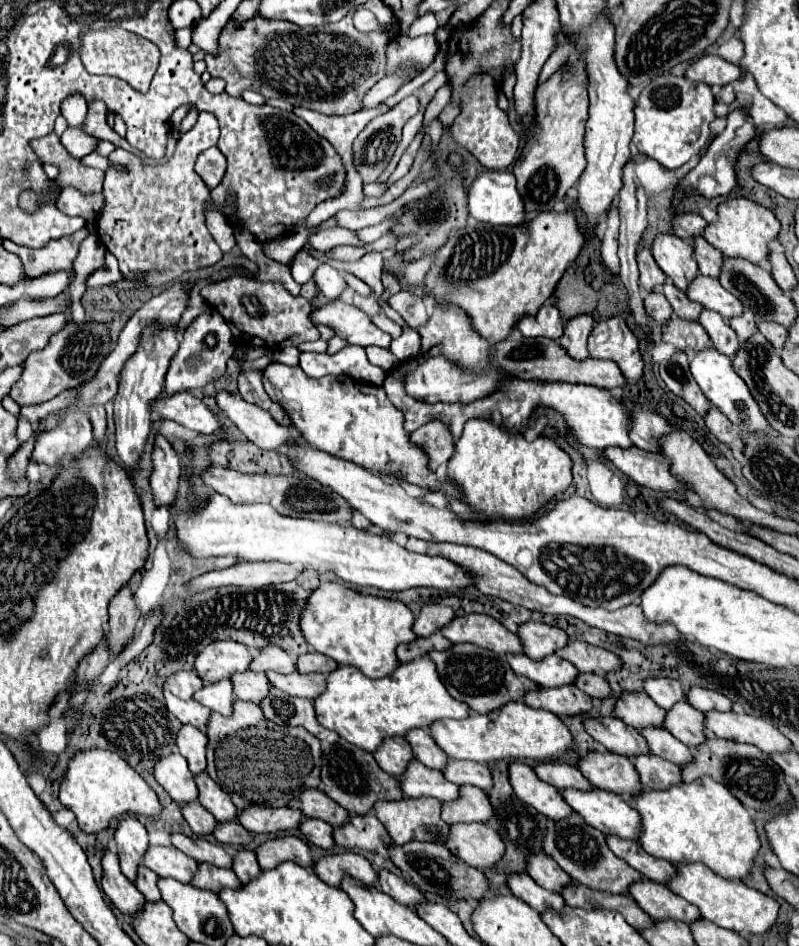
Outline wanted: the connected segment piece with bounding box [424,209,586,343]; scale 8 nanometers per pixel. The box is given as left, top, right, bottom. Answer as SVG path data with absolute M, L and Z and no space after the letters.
M572 209L560 213L540 213L534 221L528 223L526 231L512 229L510 225L488 225L472 221L466 227L458 229L440 249L438 259L434 261L424 279L426 293L432 293L436 301L450 301L462 307L470 315L474 329L490 343L498 343L506 339L508 331L518 323L520 317L528 313L534 315L544 305L544 301L554 293L568 265L574 263L580 255L584 241L584 233L580 231L578 217Z

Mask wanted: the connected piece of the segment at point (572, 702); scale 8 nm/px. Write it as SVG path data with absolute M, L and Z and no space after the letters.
M564 685L558 689L540 689L536 693L528 693L524 703L532 709L544 709L558 717L574 717L588 715L592 709L592 699L576 689L574 685Z

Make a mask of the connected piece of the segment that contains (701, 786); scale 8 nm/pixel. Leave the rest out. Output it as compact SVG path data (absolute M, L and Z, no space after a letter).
M702 777L694 783L674 785L668 791L644 791L630 805L642 815L640 845L646 853L672 865L702 863L730 881L742 881L752 875L760 851L756 825L746 807L718 781Z

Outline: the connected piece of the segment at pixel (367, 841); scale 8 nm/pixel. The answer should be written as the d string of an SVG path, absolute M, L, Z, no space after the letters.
M372 813L352 815L346 825L334 829L334 839L346 849L360 849L372 853L376 853L378 849L388 849L388 845L392 845L388 831Z

